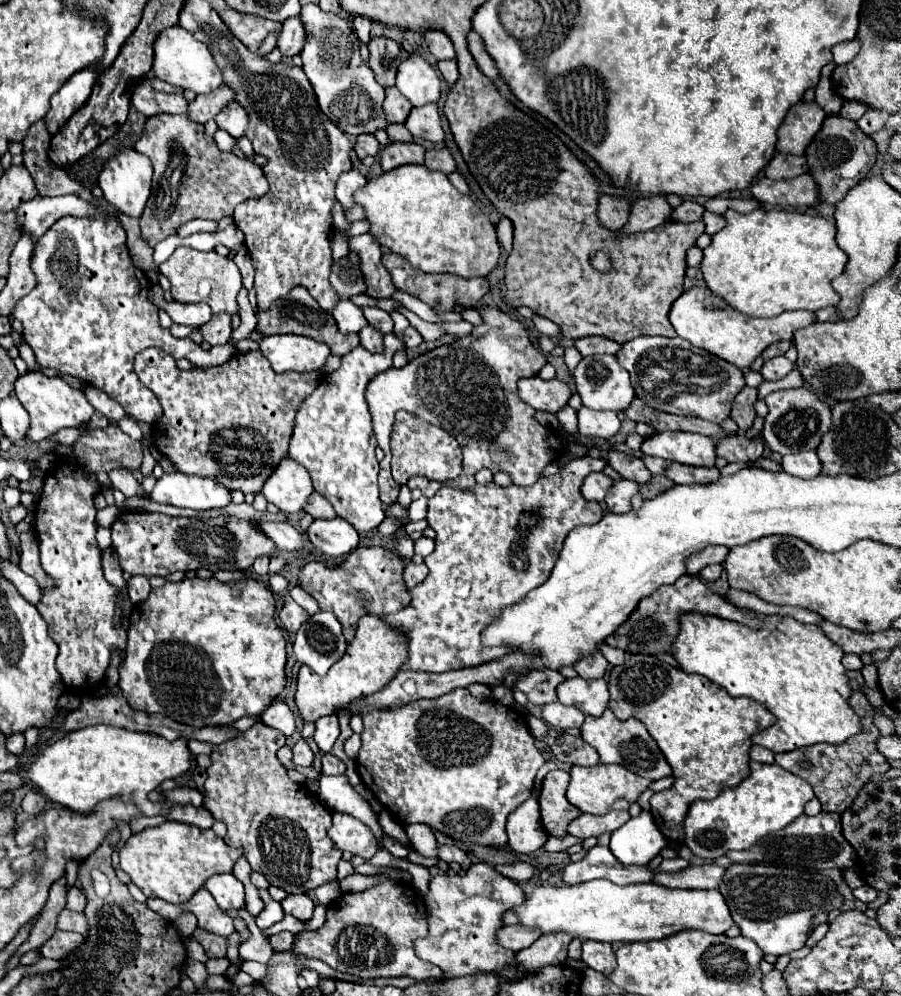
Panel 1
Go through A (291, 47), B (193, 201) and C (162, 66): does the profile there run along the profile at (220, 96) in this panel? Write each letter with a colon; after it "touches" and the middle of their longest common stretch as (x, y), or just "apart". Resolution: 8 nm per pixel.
A: apart
B: touches (193, 119)
C: touches (211, 91)

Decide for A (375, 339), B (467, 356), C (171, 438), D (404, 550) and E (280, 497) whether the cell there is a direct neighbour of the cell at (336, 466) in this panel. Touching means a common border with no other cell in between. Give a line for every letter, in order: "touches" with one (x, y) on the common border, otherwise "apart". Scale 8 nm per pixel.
A: touches (370, 351)
B: touches (368, 404)
C: touches (296, 412)
D: apart
E: touches (306, 470)

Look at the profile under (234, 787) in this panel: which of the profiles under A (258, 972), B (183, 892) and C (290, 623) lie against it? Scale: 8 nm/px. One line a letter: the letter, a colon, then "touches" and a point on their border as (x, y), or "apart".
A: apart
B: touches (233, 847)
C: apart

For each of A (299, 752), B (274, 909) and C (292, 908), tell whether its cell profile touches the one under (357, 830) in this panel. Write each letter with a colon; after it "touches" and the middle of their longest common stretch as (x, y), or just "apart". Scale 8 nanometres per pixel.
A: apart
B: apart
C: apart

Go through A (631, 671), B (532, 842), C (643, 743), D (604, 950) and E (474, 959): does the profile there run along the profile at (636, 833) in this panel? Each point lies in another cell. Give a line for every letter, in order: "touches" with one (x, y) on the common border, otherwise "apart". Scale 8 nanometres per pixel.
A: touches (658, 828)
B: apart
C: apart
D: apart
E: apart

